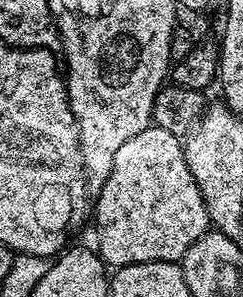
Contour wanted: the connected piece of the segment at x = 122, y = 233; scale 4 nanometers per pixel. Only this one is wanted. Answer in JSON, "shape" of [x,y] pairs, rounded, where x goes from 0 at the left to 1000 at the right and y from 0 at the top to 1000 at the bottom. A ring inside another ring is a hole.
{"shape":[[[638,421],[593,431],[560,461],[494,488],[461,539],[461,582],[444,582],[444,609],[428,609],[391,684],[403,684],[387,697],[387,778],[403,788],[395,842],[453,906],[547,886],[733,886],[868,761],[807,596],[790,596],[790,569],[774,569],[753,471]]]}

